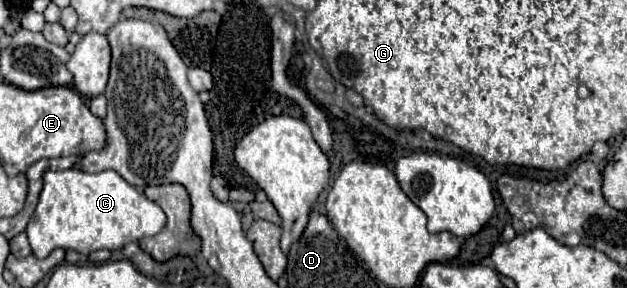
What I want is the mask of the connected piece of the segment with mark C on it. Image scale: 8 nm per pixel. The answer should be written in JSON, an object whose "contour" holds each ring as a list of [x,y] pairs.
{"contour":[[[68,168],[48,170],[44,174],[40,200],[28,222],[26,234],[32,254],[36,258],[46,258],[56,248],[82,254],[92,254],[102,248],[118,250],[128,242],[158,234],[164,224],[166,214],[162,208],[130,186],[114,170],[90,174],[80,168]]]}

